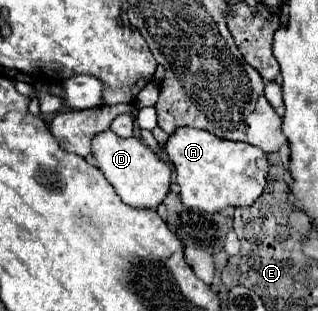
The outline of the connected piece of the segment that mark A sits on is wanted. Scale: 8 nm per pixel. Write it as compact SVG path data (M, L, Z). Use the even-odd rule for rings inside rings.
M178 127L170 135L164 149L176 171L180 199L188 209L216 213L228 205L248 207L260 197L266 187L270 163L266 159L266 153L254 145L220 139L204 129Z

